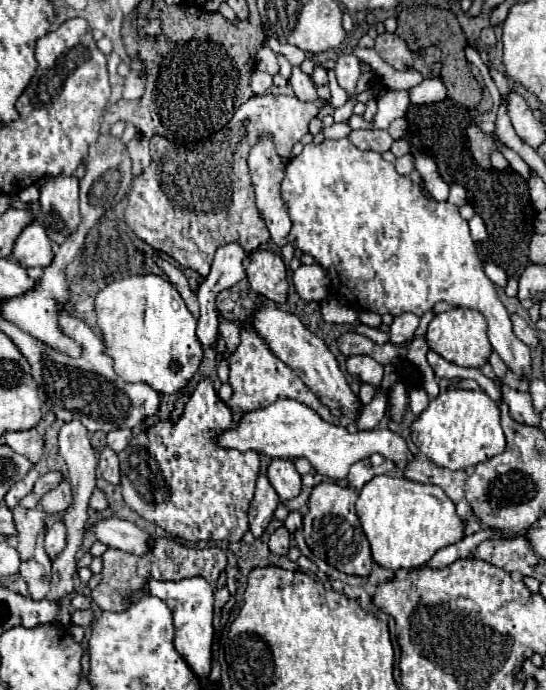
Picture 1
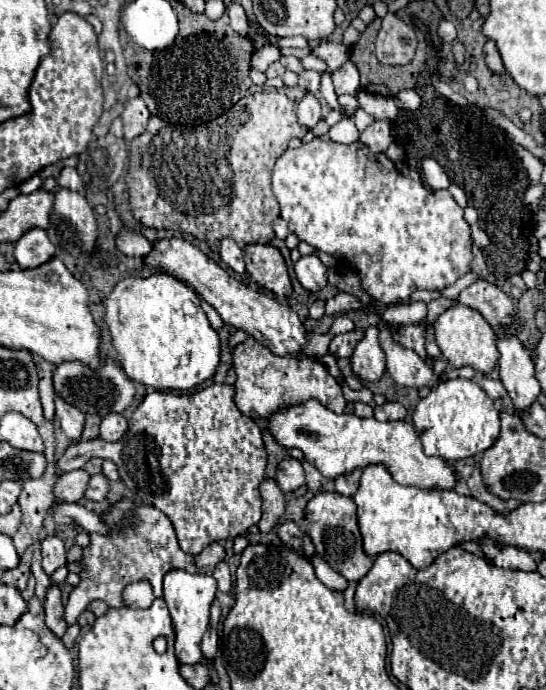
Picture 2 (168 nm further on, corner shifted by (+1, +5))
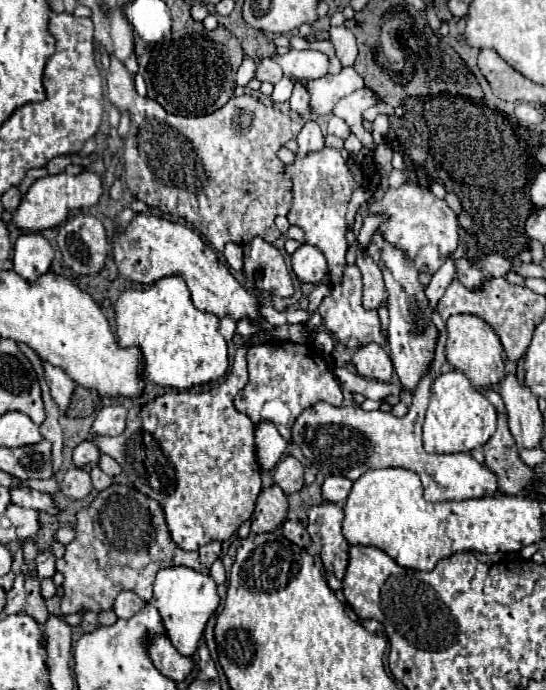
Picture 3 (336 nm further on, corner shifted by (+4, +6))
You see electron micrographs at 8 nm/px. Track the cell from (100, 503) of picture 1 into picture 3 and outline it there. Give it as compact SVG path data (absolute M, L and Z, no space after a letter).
M98 466L92 468L90 476L92 476L92 484L94 484L94 490L96 492L100 492L100 490L104 490L104 488L108 488L112 484L112 478L108 474L104 474Z

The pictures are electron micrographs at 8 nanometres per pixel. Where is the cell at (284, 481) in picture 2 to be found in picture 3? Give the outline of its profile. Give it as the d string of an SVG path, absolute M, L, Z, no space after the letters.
M284 456L274 468L274 482L284 494L300 492L304 486L304 466L294 456Z

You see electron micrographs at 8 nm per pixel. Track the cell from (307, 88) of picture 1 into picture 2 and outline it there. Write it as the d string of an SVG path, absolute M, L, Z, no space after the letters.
M305 93L299 99L299 111L297 111L297 115L299 115L299 121L301 121L303 127L313 129L313 125L321 119L321 105L319 105L317 97L311 95L311 93Z

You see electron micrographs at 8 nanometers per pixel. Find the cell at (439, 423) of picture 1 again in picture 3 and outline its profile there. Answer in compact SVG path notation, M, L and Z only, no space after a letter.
M450 370L440 374L432 382L430 404L424 422L424 448L430 454L456 454L470 452L488 442L496 432L496 410L488 398L470 386L470 380L458 372Z

